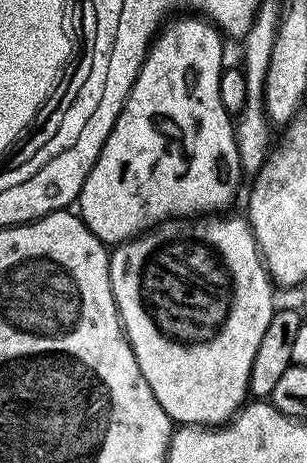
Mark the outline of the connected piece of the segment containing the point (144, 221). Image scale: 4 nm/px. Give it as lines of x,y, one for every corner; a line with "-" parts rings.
179,17
176,19
179,19
176,23
174,21
168,22
159,32
155,42
152,43
151,51
133,85
125,109
121,113
121,117
117,117
117,125
113,125
113,133
109,133
109,141
105,141
105,149
101,153
97,165
93,165
93,173
89,173
83,186
83,194
79,196
77,207
81,212
83,222
102,243
108,245
128,243
130,239
138,239
140,235
155,230
163,223
190,221
196,217
215,217
220,213
230,212
227,210
234,205
235,198
239,195
239,186
245,181
241,153
238,151
236,124
221,101
221,77
225,70
225,62
223,63
224,36
219,28
206,18

